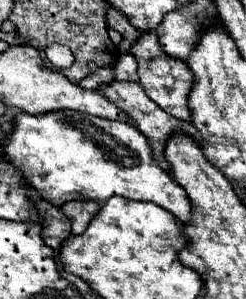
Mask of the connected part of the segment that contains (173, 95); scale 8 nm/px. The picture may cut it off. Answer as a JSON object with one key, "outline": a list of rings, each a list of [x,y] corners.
{"outline":[[[150,30],[148,34],[142,34],[142,40],[138,40],[138,44],[132,48],[132,56],[138,60],[140,84],[144,86],[150,100],[154,100],[164,112],[180,120],[192,120],[192,112],[188,108],[188,94],[190,94],[190,88],[194,86],[194,74],[190,72],[190,66],[184,60],[172,58],[166,52],[162,52],[154,30]]]}

